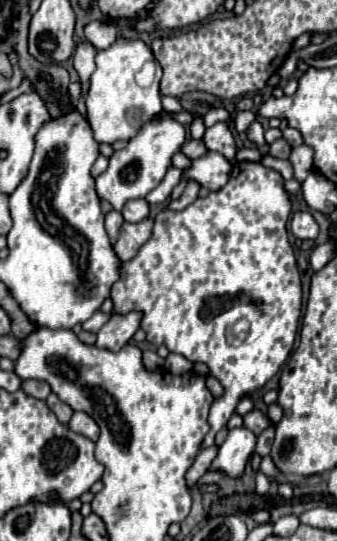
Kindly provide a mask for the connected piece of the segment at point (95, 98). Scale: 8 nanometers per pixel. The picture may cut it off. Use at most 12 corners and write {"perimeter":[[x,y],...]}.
{"perimeter":[[117,38],[97,50],[87,114],[97,142],[133,138],[163,110],[135,72],[153,52]]}

